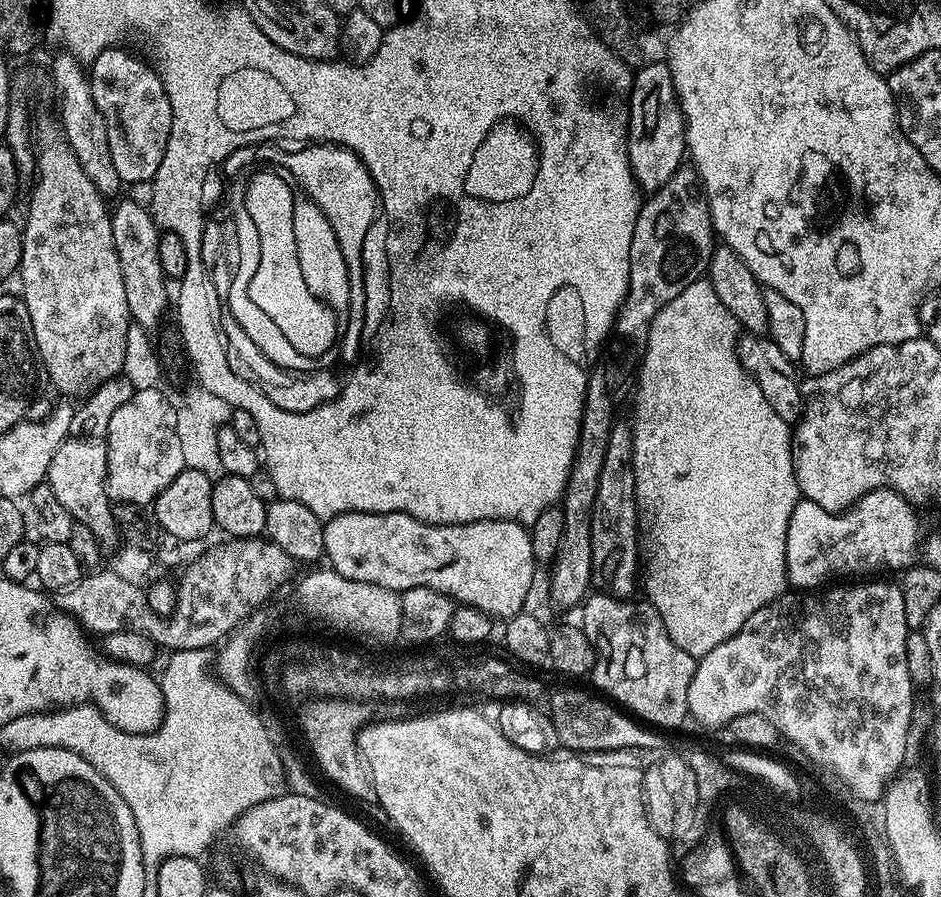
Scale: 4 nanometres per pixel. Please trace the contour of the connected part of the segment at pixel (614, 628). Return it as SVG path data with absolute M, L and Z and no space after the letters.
M596 590L585 599L582 611L584 633L586 638L590 638L596 651L596 665L590 677L591 683L596 683L601 688L599 691L608 700L627 710L633 717L639 718L645 725L665 730L664 728L678 727L683 720L687 721L690 682L694 678L697 657L686 654L686 650L682 650L682 646L678 646L674 638L666 634L666 626L653 604L649 604L644 598L619 600Z

